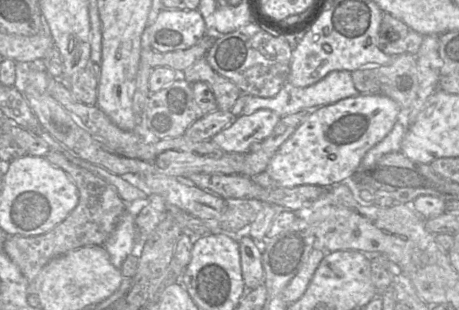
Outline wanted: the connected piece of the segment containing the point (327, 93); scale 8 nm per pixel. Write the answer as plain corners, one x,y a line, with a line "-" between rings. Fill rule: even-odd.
334,70
308,87
295,87
286,82
274,97
248,95
248,101
241,114
251,115
260,109
269,109
284,117
314,106
331,105
359,94
350,71

